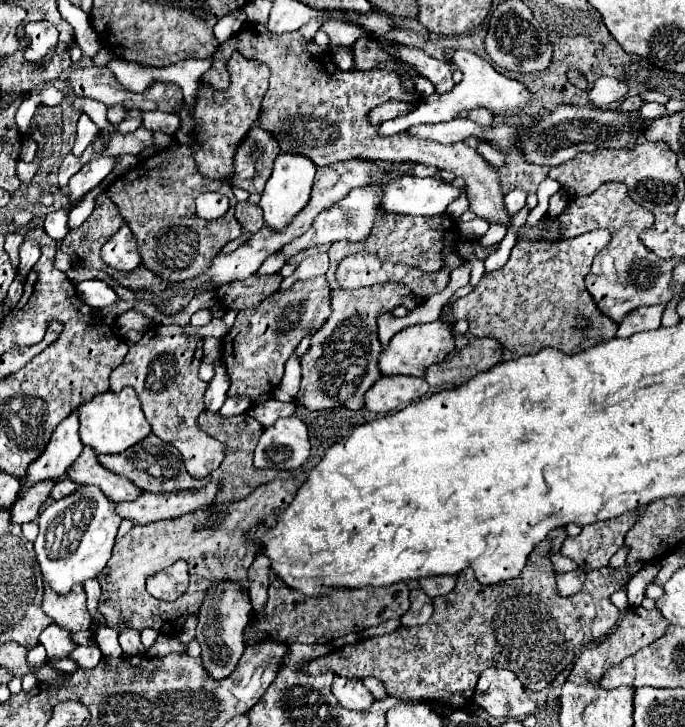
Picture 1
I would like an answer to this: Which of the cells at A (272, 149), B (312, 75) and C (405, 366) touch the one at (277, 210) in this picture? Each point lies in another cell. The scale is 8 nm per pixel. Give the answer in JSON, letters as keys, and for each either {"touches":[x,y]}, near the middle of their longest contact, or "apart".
{"A":{"touches":[271,173]},"B":{"touches":[300,155]},"C":"apart"}

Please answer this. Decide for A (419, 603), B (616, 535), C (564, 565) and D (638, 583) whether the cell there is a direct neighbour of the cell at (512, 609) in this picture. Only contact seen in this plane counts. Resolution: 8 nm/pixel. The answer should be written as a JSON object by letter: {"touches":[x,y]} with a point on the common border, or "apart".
{"A":{"touches":[426,621]},"B":{"touches":[597,568]},"C":{"touches":[552,563]},"D":{"touches":[632,575]}}

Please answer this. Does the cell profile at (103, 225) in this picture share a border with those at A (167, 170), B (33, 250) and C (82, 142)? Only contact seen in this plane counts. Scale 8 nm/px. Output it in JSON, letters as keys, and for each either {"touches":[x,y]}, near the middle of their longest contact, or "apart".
{"A":{"touches":[116,206]},"B":"apart","C":"apart"}

